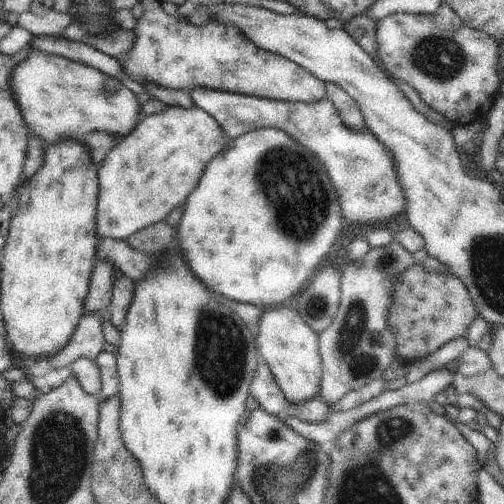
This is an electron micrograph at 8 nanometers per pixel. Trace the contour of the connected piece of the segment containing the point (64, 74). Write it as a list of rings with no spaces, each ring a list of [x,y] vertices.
[[[32,48],[21,64],[13,68],[13,75],[9,76],[9,88],[13,93],[14,102],[17,102],[17,109],[22,112],[22,118],[28,130],[34,136],[38,136],[38,140],[42,140],[44,146],[50,146],[64,136],[82,138],[84,134],[90,134],[96,130],[126,136],[142,120],[139,115],[141,104],[136,100],[134,92],[118,82],[116,78],[110,78],[100,70],[72,62],[64,56],[39,49]]]

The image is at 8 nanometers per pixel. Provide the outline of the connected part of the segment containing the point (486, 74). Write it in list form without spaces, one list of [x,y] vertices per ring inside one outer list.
[[[446,2],[434,14],[392,13],[375,28],[380,62],[392,76],[421,92],[436,112],[456,125],[486,117],[499,96],[500,41],[466,26]]]

